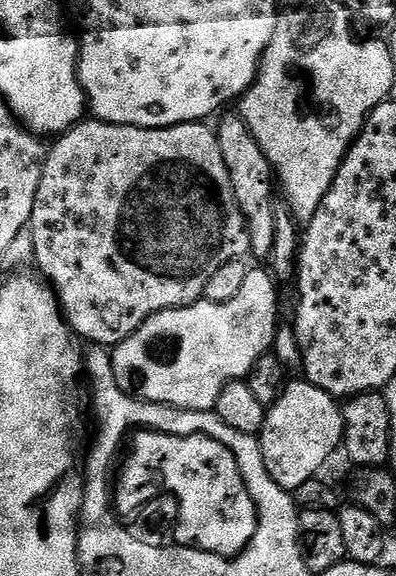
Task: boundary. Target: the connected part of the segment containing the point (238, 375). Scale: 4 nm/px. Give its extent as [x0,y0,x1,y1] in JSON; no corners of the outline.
[116,269,280,411]

